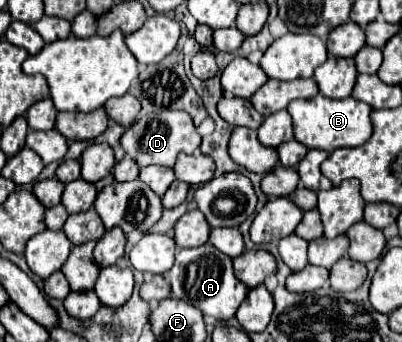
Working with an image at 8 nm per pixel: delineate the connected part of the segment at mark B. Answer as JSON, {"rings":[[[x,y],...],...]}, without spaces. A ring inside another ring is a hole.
{"rings":[[[317,94],[309,100],[293,100],[287,106],[287,112],[293,118],[295,140],[305,144],[307,148],[333,152],[343,146],[361,146],[371,138],[371,106],[351,96],[345,100],[329,100],[323,94]]]}

